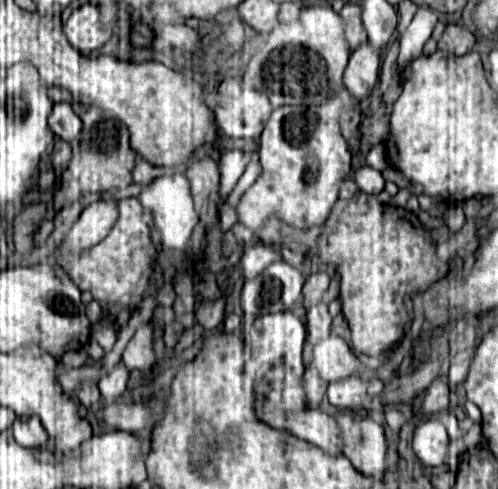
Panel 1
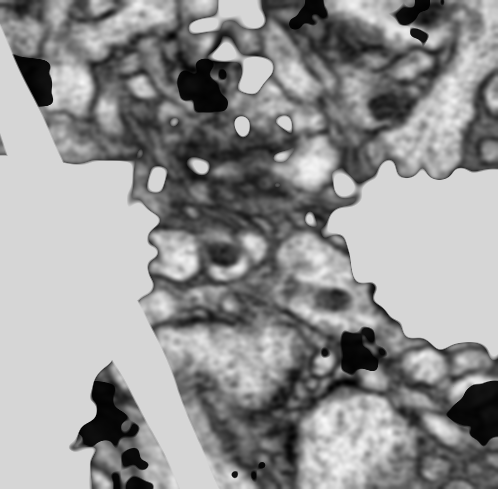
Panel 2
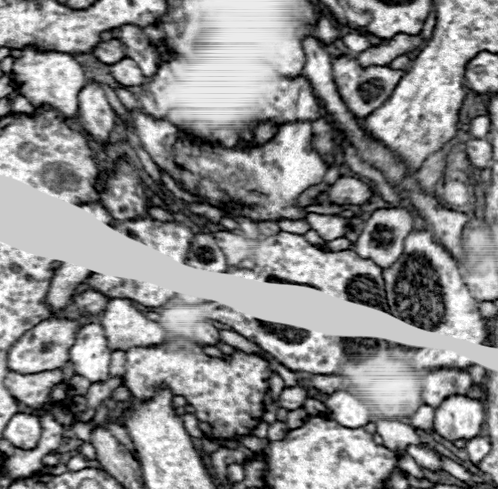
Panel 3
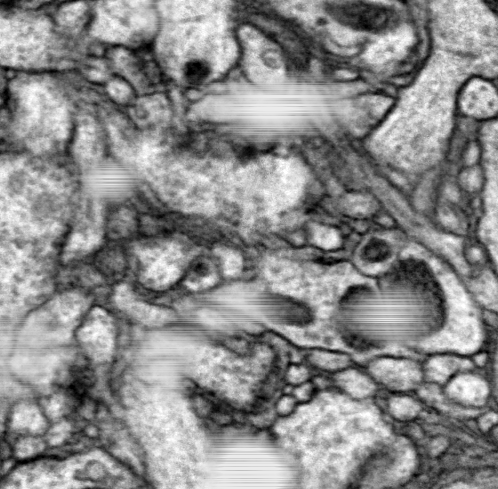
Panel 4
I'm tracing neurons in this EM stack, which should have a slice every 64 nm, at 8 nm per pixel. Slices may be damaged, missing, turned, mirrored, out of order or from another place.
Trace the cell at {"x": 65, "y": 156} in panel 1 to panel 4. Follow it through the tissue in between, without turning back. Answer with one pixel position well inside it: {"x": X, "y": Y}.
{"x": 340, "y": 74}

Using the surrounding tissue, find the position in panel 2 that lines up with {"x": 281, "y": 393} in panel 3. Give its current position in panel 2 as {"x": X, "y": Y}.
{"x": 311, "y": 361}

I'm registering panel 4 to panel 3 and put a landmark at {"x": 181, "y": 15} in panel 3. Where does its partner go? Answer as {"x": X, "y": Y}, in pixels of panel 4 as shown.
{"x": 174, "y": 38}

